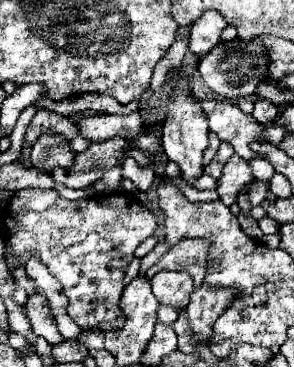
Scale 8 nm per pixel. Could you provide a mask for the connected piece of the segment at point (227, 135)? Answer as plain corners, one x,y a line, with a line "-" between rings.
199,100
199,104
209,118
209,130
215,132
219,140
229,142
235,148
235,154
239,154
245,160
265,158
257,156
257,152
249,148
249,144
253,142
263,142
263,126
257,124
257,120
253,120
251,114
245,114
235,104
215,100

